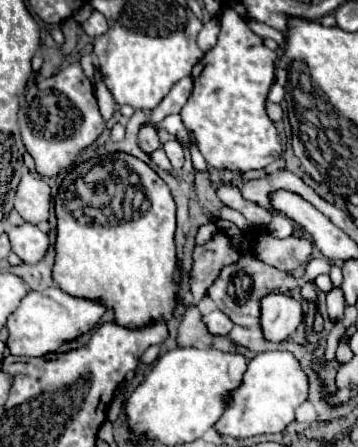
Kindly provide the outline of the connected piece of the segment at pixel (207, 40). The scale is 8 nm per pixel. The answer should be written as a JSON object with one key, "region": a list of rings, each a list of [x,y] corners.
{"region":[[[216,19],[206,22],[199,34],[197,35],[197,45],[201,51],[209,51],[217,45],[217,37],[219,37],[220,24]]]}

